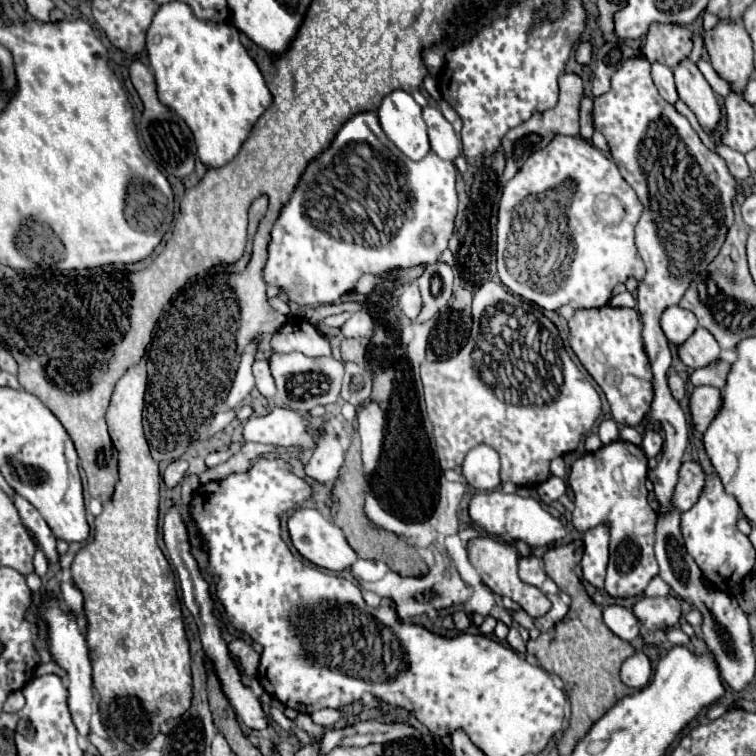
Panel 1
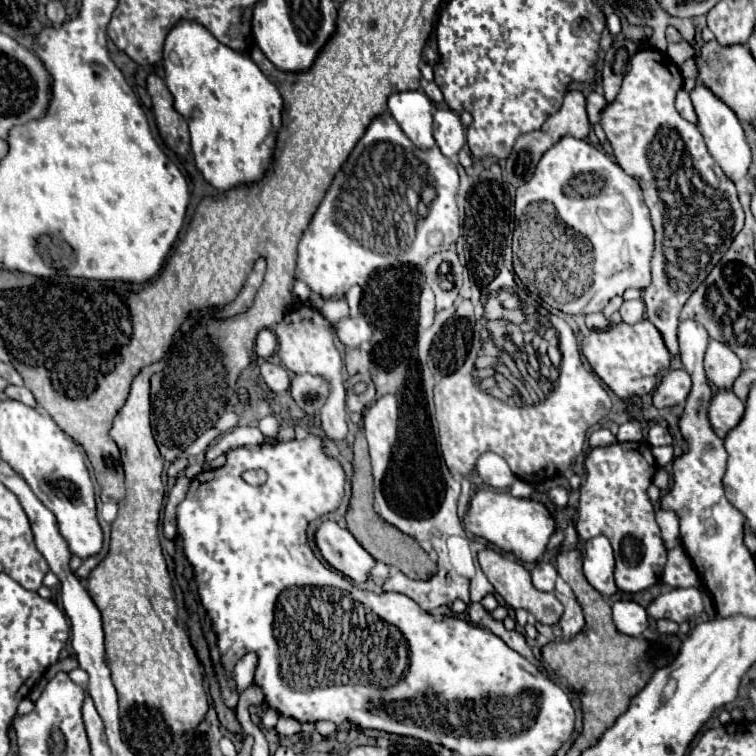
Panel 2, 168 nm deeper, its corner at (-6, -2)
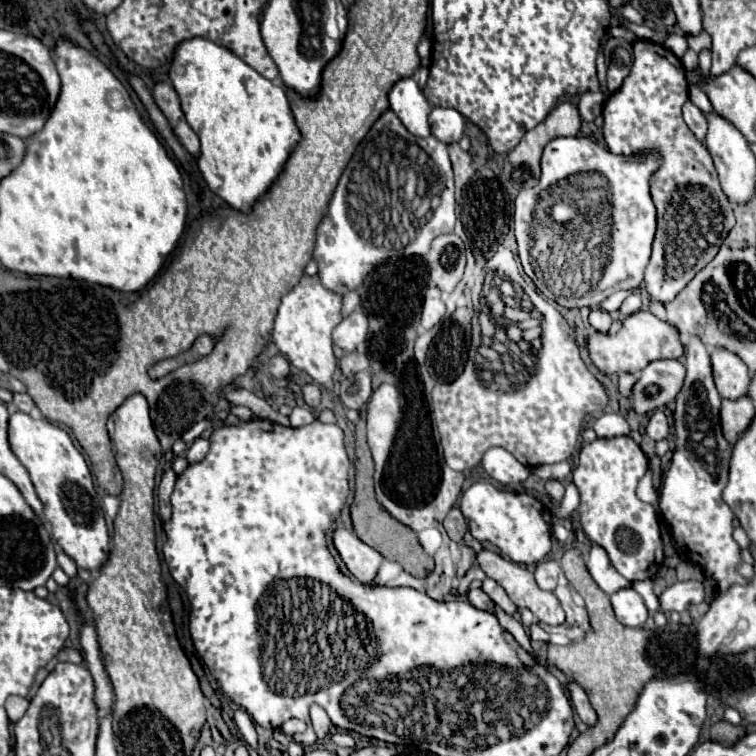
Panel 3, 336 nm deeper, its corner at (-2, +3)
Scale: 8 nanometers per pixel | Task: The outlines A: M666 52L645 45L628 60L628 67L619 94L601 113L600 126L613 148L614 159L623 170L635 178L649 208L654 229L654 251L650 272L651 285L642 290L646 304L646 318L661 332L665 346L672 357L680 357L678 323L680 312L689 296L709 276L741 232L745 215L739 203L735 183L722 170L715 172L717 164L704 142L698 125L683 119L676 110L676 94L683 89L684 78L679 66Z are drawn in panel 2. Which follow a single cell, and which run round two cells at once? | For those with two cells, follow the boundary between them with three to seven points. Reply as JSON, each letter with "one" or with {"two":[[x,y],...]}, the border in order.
{"A":"one"}

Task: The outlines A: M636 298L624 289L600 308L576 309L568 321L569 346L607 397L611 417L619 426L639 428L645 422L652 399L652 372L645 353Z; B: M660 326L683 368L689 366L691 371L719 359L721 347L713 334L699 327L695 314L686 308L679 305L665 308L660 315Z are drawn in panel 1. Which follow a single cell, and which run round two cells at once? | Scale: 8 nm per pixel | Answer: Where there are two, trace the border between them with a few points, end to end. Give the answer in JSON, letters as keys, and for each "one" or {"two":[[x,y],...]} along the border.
{"A":{"two":[[608,305],[632,306],[635,308]]},"B":{"two":[[698,327],[686,338],[674,348]]}}

